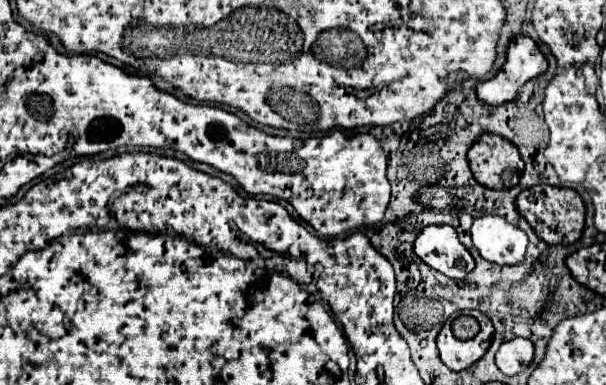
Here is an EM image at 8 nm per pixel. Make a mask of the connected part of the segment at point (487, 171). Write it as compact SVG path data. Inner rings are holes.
M480 135L468 151L468 161L476 181L498 191L516 187L524 171L518 149L498 135Z

